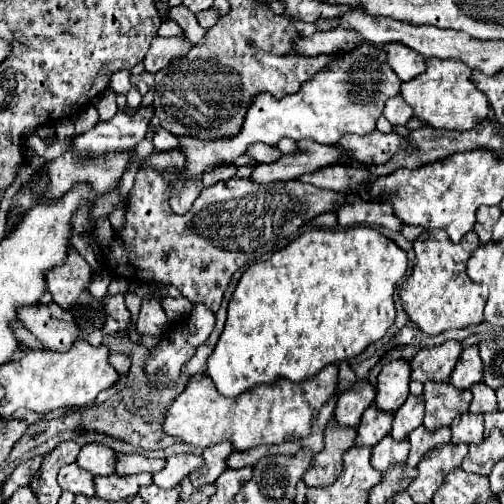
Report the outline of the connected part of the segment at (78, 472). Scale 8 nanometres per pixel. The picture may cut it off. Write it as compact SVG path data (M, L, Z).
M67 464L59 470L57 482L63 490L73 492L73 494L83 494L83 496L95 496L93 488L93 474L87 470L81 470L77 464Z

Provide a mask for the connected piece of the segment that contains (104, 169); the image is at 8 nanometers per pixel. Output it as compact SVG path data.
M67 148L63 156L47 164L51 186L43 196L47 200L57 200L77 182L91 182L93 188L103 194L121 180L129 156L131 150L125 154L109 154L109 158L101 158L101 162L77 162L71 148Z

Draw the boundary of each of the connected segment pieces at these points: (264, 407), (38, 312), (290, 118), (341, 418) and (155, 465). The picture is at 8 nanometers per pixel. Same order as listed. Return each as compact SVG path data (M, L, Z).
M329 364L313 378L305 380L301 384L301 394L303 396L299 396L299 384L275 382L273 386L255 386L235 398L225 398L217 392L211 378L197 374L167 410L163 430L181 442L201 448L217 442L231 442L237 452L251 450L259 444L301 440L311 432L321 406L337 394L337 366Z
M55 302L49 306L37 304L21 308L19 318L23 326L29 328L49 350L65 352L73 346L77 338L81 338L79 326L73 320L71 312L63 310Z
M363 42L357 48L343 52L341 58L333 58L327 68L315 72L313 78L291 96L277 100L269 96L269 92L255 94L253 102L247 108L239 134L215 140L177 136L179 152L185 156L185 166L179 170L177 178L169 182L169 190L171 194L177 194L185 188L187 180L223 164L231 164L237 156L247 154L249 146L255 142L277 146L281 138L293 138L295 142L309 138L319 144L335 144L345 134L371 134L375 130L377 118L381 116L385 100L397 96L399 88L401 80L397 74L393 74L393 68L389 68L387 52L383 46Z
M359 380L353 388L339 394L333 420L339 426L351 424L353 428L357 428L363 412L373 404L373 398L375 398L375 388L367 380Z
M119 454L117 464L115 464L115 474L119 476L129 476L129 474L139 474L139 472L157 472L165 466L165 460L157 458L145 458L137 454Z

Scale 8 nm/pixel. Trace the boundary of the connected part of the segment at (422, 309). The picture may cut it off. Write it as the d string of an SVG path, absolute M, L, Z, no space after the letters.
M443 230L423 232L415 242L413 250L417 254L417 262L413 274L401 284L399 298L411 322L427 336L437 336L445 330L467 328L483 322L483 308L487 302L487 290L469 280L465 272L465 262L471 252L479 246L477 234L469 232L461 238L459 244L449 242Z

